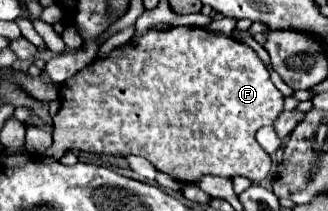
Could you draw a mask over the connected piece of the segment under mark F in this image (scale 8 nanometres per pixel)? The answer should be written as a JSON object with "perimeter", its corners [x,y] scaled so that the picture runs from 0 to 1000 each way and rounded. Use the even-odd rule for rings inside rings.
{"perimeter":[[[604,123],[445,142],[396,209],[348,227],[323,275],[274,294],[189,398],[183,521],[165,550],[165,682],[134,720],[134,758],[146,777],[177,768],[213,711],[366,749],[409,730],[561,872],[591,872],[628,825],[750,834],[793,863],[817,834],[829,758],[780,673],[780,626],[811,588],[835,588],[860,512],[860,436],[829,398],[817,313],[762,218]]]}

